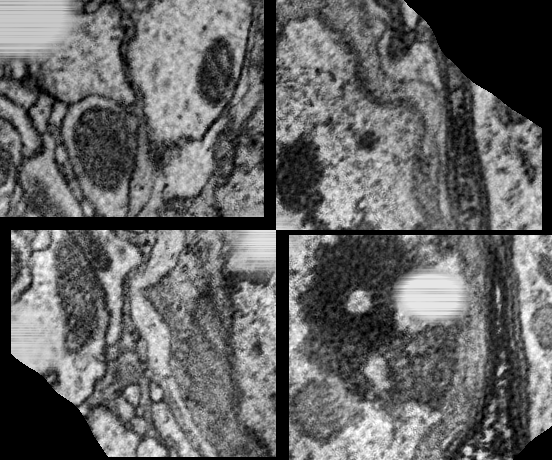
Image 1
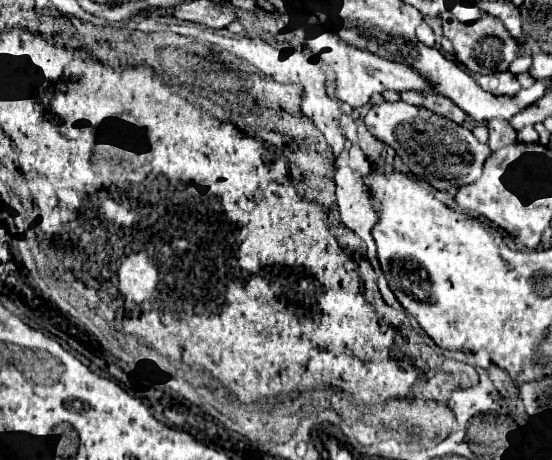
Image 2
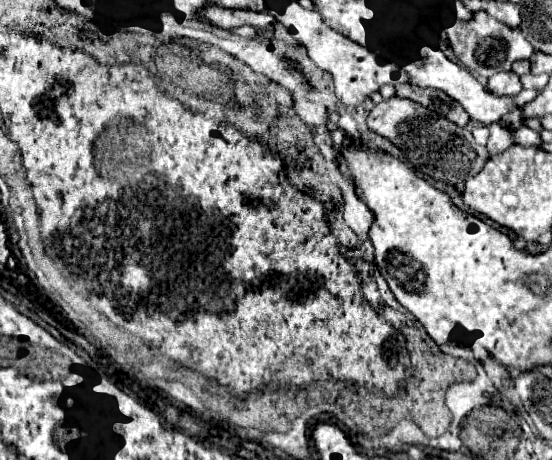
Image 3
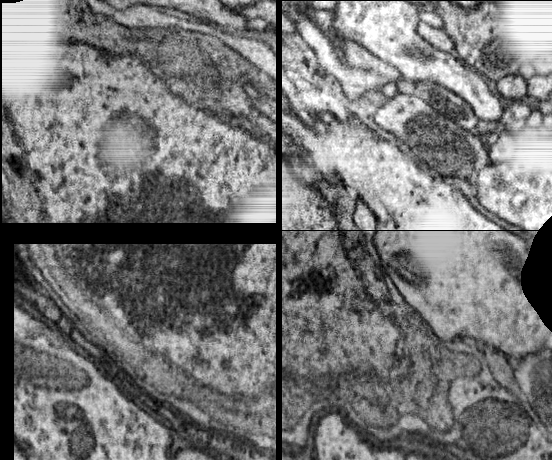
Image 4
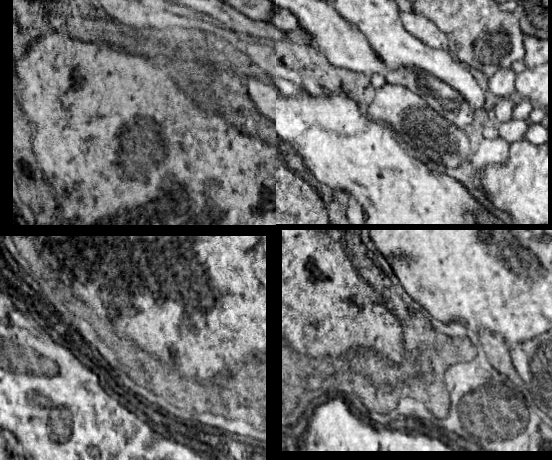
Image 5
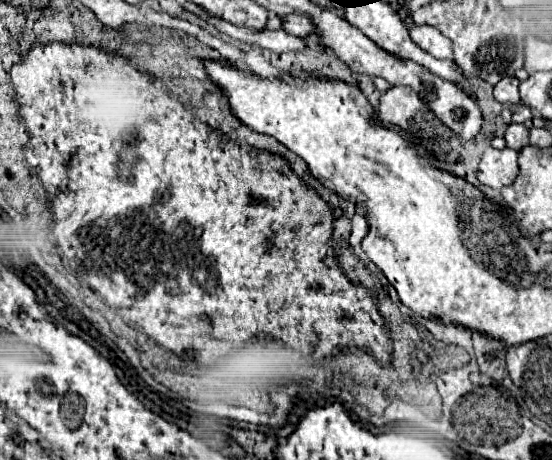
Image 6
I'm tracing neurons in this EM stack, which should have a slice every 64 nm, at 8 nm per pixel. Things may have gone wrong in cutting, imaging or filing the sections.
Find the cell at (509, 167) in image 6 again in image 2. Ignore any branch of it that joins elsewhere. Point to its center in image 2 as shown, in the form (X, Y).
(501, 133)

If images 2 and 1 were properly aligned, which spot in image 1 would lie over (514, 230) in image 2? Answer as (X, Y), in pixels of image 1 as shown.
(112, 33)

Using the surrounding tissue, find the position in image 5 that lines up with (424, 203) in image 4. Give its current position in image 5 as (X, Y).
(414, 196)

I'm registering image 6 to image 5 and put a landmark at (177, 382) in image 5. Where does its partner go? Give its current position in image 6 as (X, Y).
(188, 376)

